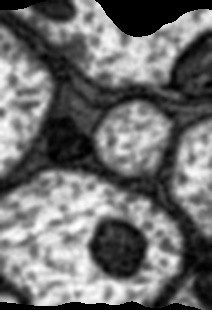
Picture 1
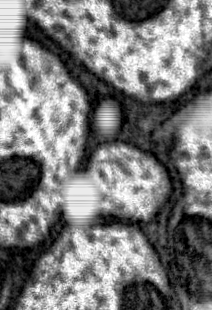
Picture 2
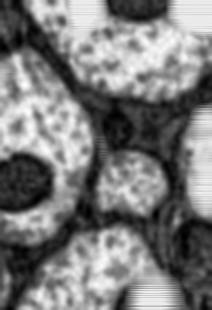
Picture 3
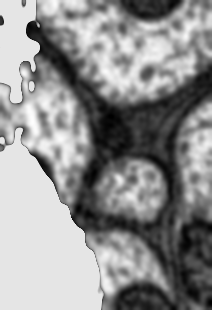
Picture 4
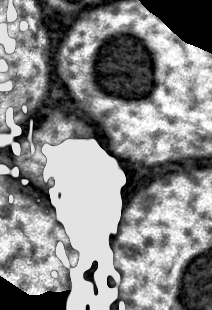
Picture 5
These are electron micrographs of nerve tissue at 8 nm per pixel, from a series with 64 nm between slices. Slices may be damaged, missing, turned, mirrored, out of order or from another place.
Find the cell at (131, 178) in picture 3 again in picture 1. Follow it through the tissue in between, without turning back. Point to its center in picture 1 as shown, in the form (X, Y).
(133, 140)

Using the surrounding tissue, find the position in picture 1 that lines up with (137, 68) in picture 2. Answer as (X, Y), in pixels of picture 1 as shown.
(20, 110)

